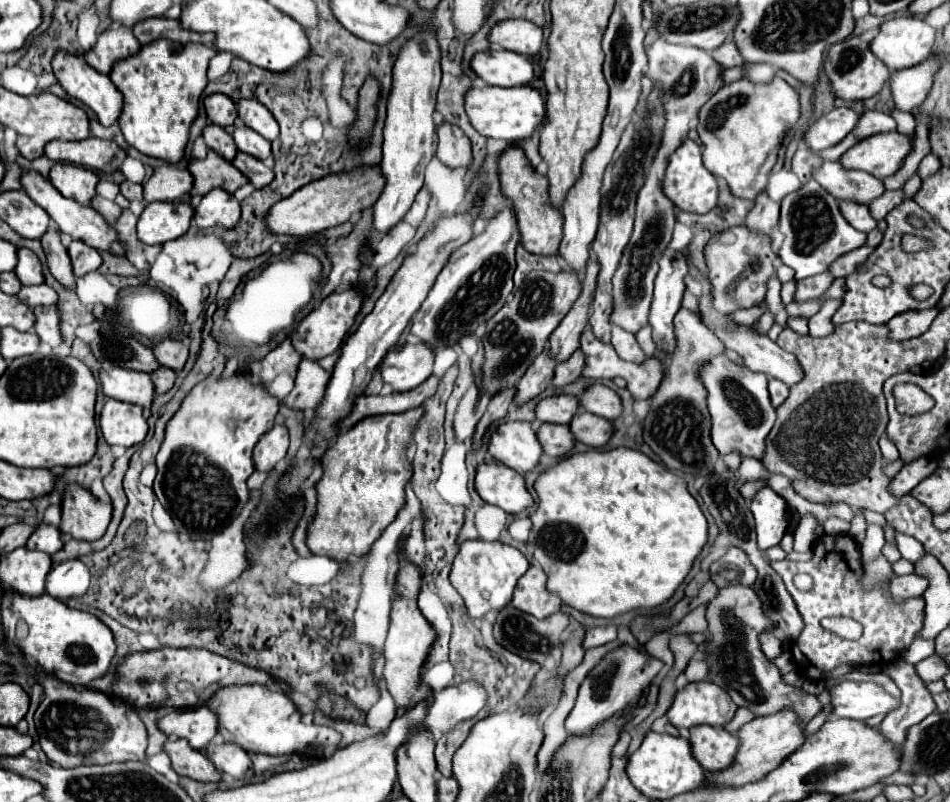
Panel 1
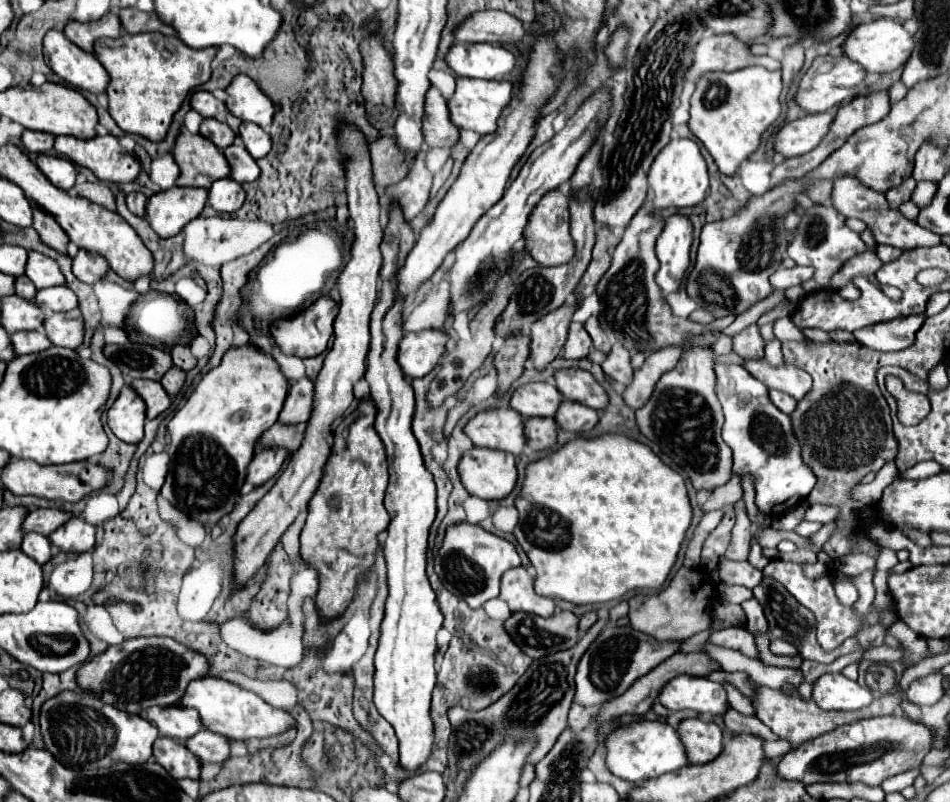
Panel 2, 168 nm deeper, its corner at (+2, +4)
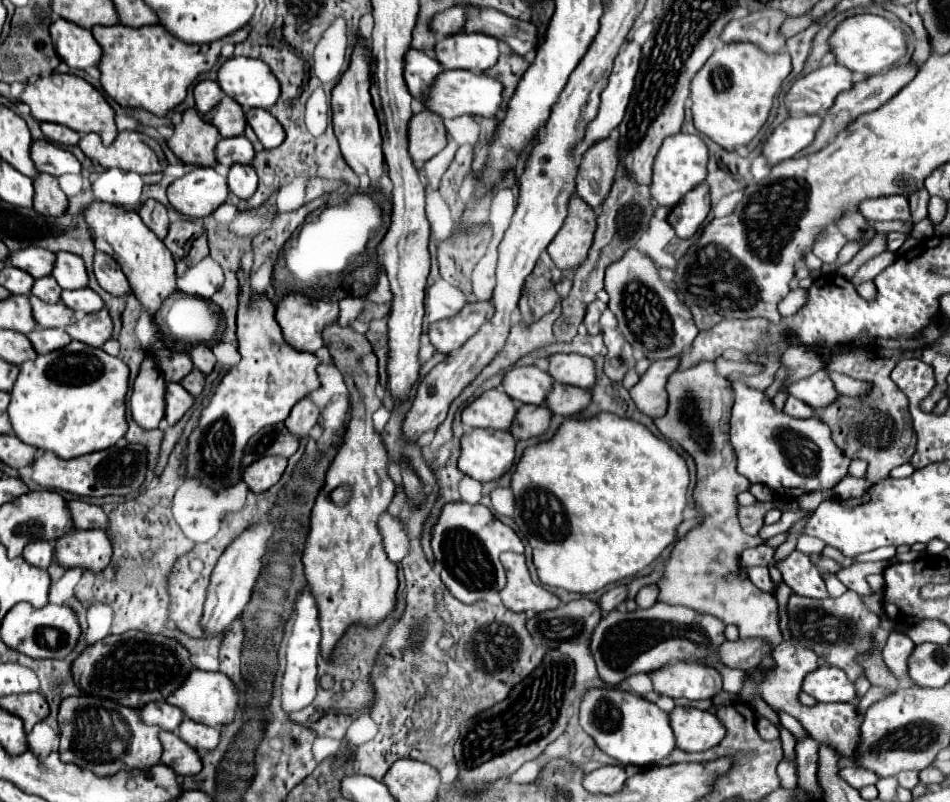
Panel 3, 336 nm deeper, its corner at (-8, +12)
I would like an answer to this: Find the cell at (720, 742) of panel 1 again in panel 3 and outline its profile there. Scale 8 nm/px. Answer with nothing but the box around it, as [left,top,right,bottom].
[669,707,725,753]

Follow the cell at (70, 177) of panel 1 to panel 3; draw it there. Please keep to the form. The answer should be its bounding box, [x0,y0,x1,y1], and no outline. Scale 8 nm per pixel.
[31,139,81,177]

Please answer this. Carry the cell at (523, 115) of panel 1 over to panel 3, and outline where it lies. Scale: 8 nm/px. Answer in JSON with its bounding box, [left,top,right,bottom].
[427,71,501,119]

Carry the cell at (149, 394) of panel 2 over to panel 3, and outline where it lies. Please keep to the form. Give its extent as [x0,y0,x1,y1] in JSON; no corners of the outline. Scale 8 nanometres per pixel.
[165,383,195,425]

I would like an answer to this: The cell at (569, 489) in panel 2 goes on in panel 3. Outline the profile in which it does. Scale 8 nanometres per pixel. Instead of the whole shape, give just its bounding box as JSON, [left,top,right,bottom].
[511,413,689,593]

